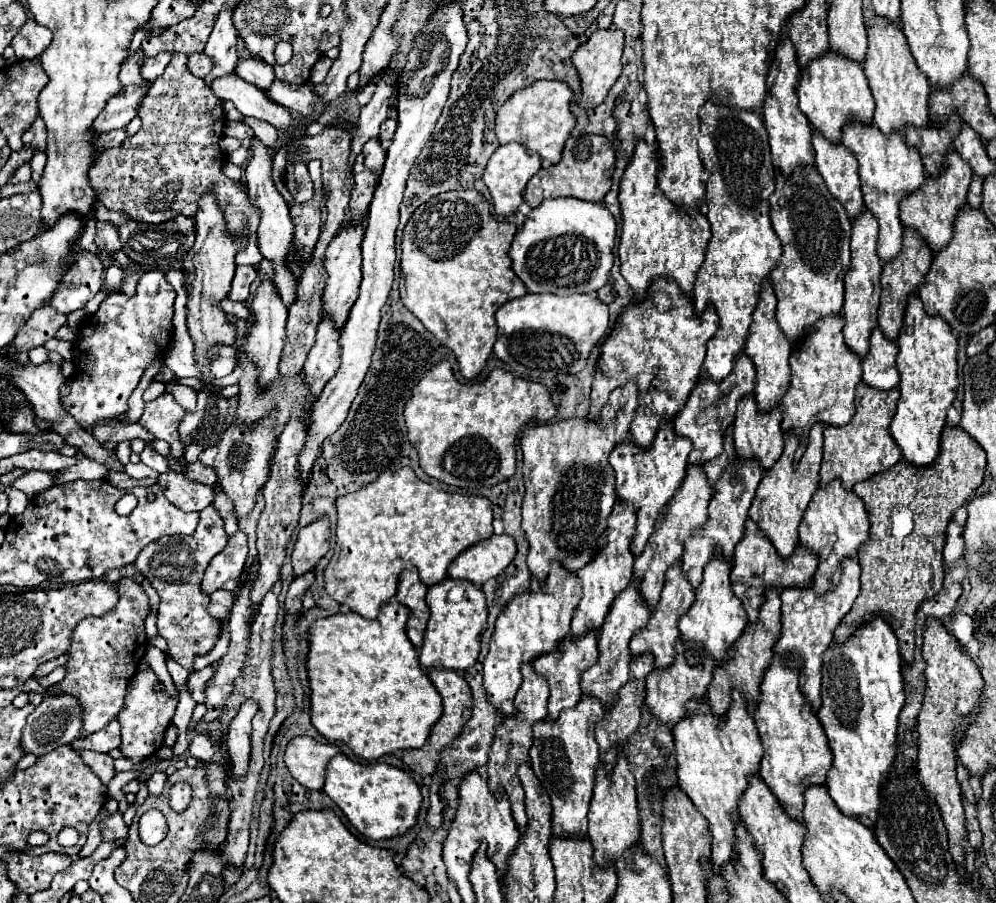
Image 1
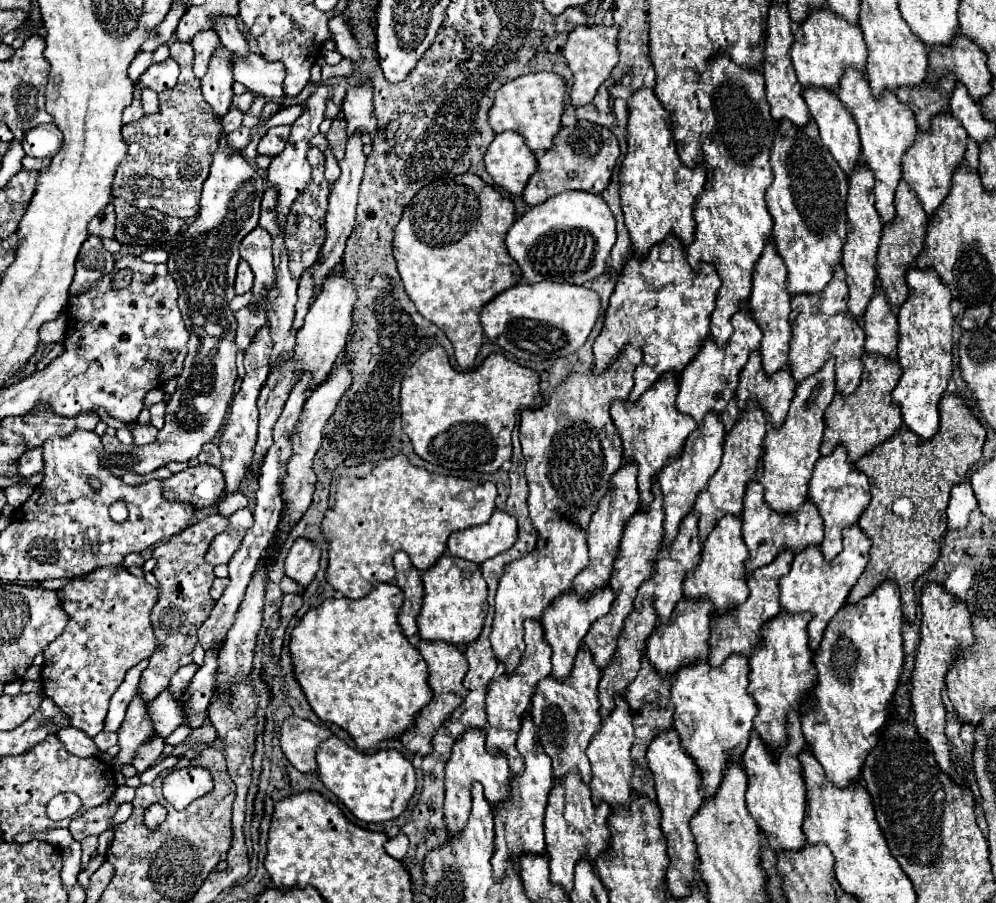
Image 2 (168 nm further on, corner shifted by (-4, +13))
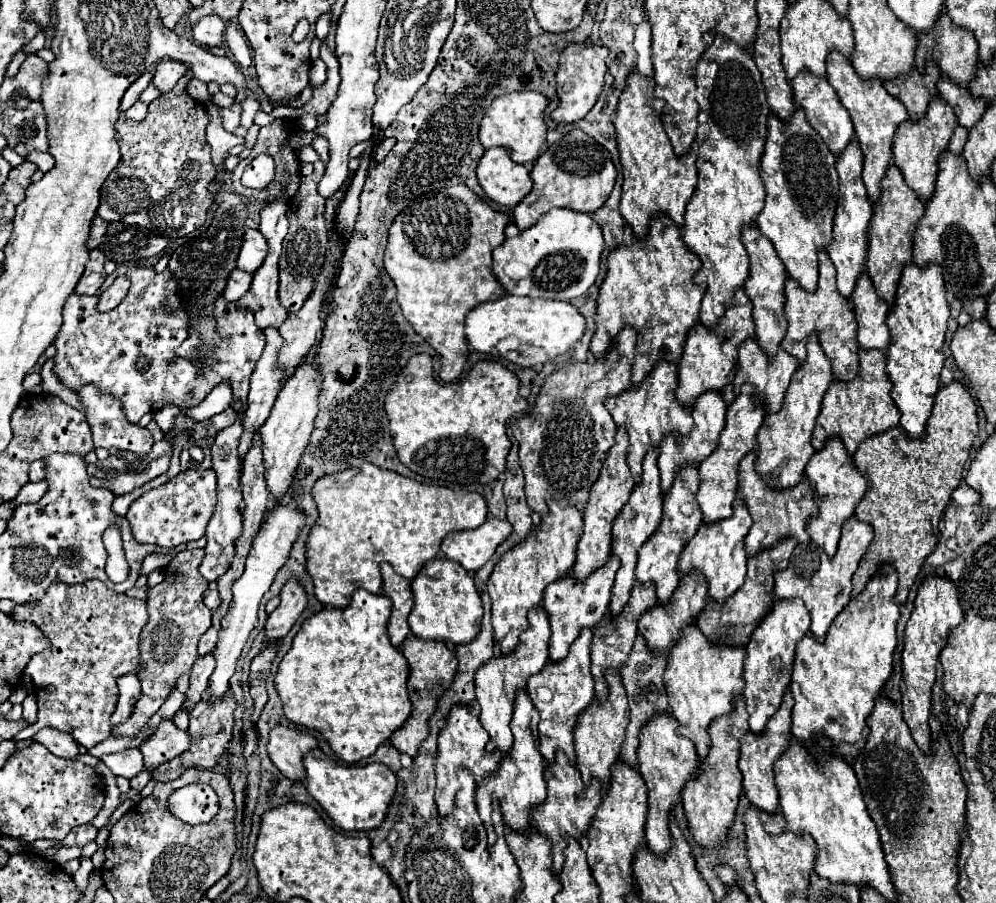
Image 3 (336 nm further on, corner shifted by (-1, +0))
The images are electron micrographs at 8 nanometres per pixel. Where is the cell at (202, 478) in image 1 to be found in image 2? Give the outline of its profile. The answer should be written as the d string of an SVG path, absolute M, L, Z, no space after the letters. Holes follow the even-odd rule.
M214 442L206 444L204 450L198 454L198 460L206 462L206 464L212 464L212 466L218 468L220 466L220 450L218 450L218 446Z

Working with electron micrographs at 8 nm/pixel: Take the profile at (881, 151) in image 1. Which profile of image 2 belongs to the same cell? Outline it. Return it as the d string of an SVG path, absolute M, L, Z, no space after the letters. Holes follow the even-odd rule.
M846 68L844 76L840 78L840 88L838 88L838 98L846 104L850 114L854 116L858 130L860 130L860 140L862 140L862 158L874 172L874 196L876 196L876 210L882 218L882 222L892 222L894 218L894 192L896 186L902 178L902 156L910 148L910 144L916 138L916 120L914 112L902 104L894 92L882 92L880 98L874 98L866 80L864 72L858 72L856 68Z

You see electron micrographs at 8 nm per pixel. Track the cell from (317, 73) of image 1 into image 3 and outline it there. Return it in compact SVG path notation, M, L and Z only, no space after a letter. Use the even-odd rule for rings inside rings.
M315 59L311 67L311 85L321 85L325 79L327 79L327 67L321 59Z

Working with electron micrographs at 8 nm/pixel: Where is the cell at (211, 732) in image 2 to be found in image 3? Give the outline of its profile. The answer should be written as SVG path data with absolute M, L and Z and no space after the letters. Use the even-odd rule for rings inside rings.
M225 693L225 697L221 697L221 701L215 701L215 705L209 705L209 701L205 701L205 695L203 695L203 701L195 705L195 709L191 711L191 723L189 723L189 733L191 733L191 747L181 753L181 757L173 759L173 761L167 761L165 765L157 767L157 771L153 773L155 781L171 781L173 777L179 777L183 771L187 771L189 767L201 767L201 769L213 769L219 761L219 757L225 753L227 745L229 745L229 739L231 739L231 731L233 731L233 725L235 725L235 709L237 709L237 699L233 697L233 693Z

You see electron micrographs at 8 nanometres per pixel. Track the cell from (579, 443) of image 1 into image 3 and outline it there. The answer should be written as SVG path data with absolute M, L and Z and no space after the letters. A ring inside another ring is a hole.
M625 327L603 359L573 363L547 377L535 407L511 421L511 431L519 441L519 463L525 475L527 505L539 517L545 517L545 503L553 497L569 501L579 511L585 509L589 487L597 481L603 457L613 447L617 433L617 425L605 409L605 399L617 397L631 387L633 357L635 331Z

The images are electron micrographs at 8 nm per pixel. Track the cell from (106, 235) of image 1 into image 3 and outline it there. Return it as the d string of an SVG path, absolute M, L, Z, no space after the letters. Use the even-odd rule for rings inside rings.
M95 217L95 219L93 219L93 223L91 223L91 237L89 237L89 241L87 241L87 247L89 247L89 249L97 249L97 247L99 247L99 243L101 243L105 231L107 231L107 225L109 225L109 223L107 223L105 219L101 219L101 217Z

